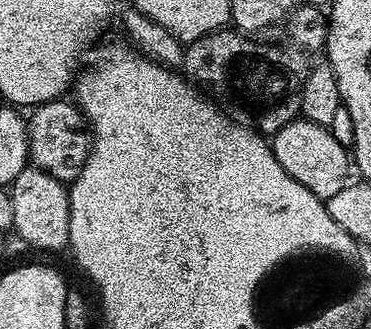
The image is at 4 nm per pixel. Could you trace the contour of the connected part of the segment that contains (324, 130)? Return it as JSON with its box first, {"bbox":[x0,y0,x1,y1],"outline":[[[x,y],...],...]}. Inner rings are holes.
{"bbox":[270,117,352,201],"outline":[[[296,117],[273,134],[270,144],[283,169],[321,200],[327,201],[348,183],[352,171],[349,150],[327,126]]]}

